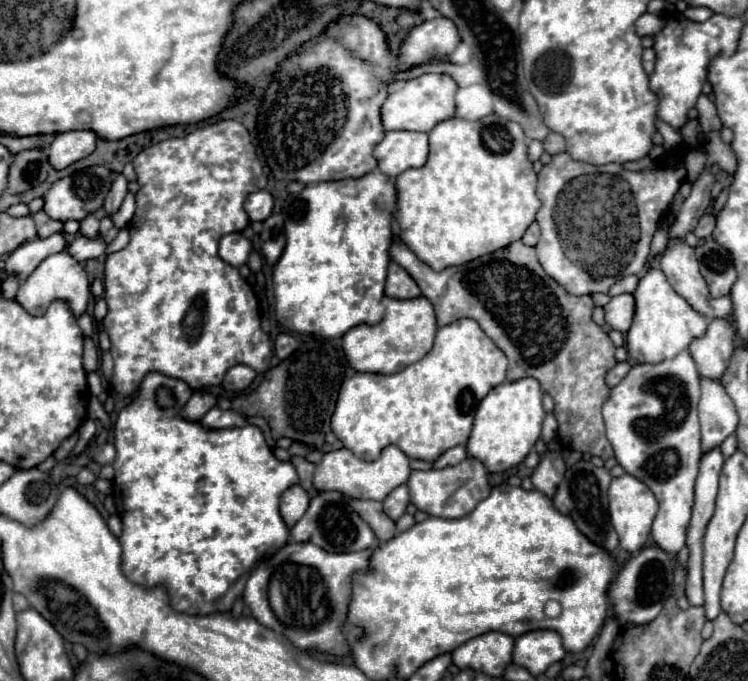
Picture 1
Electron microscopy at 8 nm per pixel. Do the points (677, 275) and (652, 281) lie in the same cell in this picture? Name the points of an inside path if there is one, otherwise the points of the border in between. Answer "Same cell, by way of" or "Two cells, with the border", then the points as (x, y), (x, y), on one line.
Two cells, with the border (659, 267), (664, 272), (664, 275), (666, 275), (670, 285), (688, 301), (690, 307), (709, 320)

